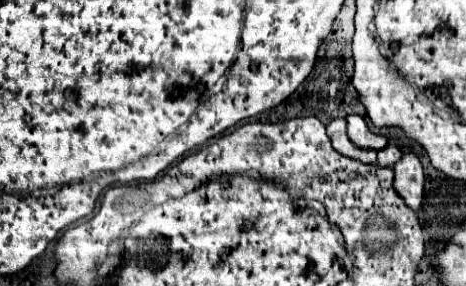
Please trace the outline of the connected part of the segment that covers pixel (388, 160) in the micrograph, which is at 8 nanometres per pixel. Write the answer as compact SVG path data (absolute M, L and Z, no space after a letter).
M387 145L383 151L377 153L377 165L379 167L393 167L401 159L401 149L395 145Z

